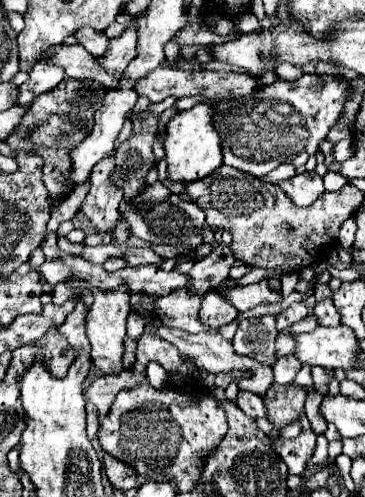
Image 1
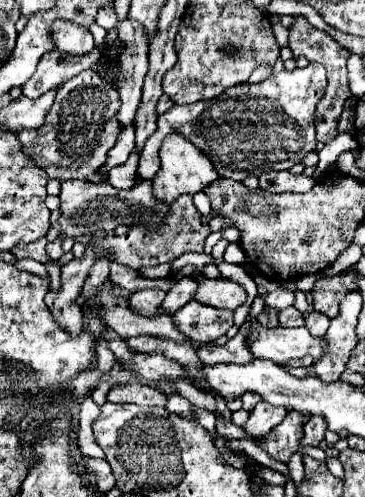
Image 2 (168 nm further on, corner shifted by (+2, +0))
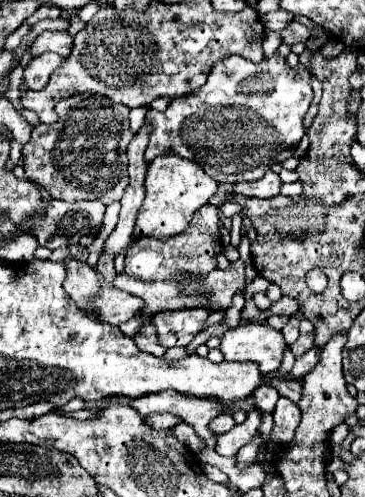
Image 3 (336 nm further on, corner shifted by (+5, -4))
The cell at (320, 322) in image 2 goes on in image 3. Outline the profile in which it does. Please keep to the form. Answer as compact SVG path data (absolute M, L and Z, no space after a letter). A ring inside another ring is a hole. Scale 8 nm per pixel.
M300 335L300 339L298 339L294 345L290 345L290 349L292 349L294 357L298 359L298 357L302 357L312 345L314 345L314 335Z

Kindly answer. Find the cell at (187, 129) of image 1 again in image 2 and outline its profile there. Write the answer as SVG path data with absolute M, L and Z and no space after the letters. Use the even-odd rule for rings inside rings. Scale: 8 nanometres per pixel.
M171 133L163 141L159 155L161 155L161 169L153 177L153 193L159 201L173 203L179 195L183 195L183 193L193 195L219 177L211 159L205 157L205 153L199 147L195 147L189 139L185 139L181 133Z

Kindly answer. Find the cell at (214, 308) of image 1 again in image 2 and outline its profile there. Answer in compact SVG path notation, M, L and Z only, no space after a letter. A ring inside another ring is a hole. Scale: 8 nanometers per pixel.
M189 301L181 311L173 313L175 325L193 341L215 341L233 325L233 313L213 309L199 301Z

